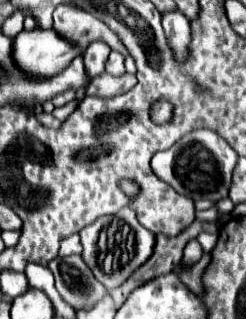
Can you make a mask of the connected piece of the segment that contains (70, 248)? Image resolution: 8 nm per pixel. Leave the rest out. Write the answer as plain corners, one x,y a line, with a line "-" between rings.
73,234
60,242
58,254
60,254
60,256
72,256
72,254
80,254
80,250
82,250
80,236
79,234

